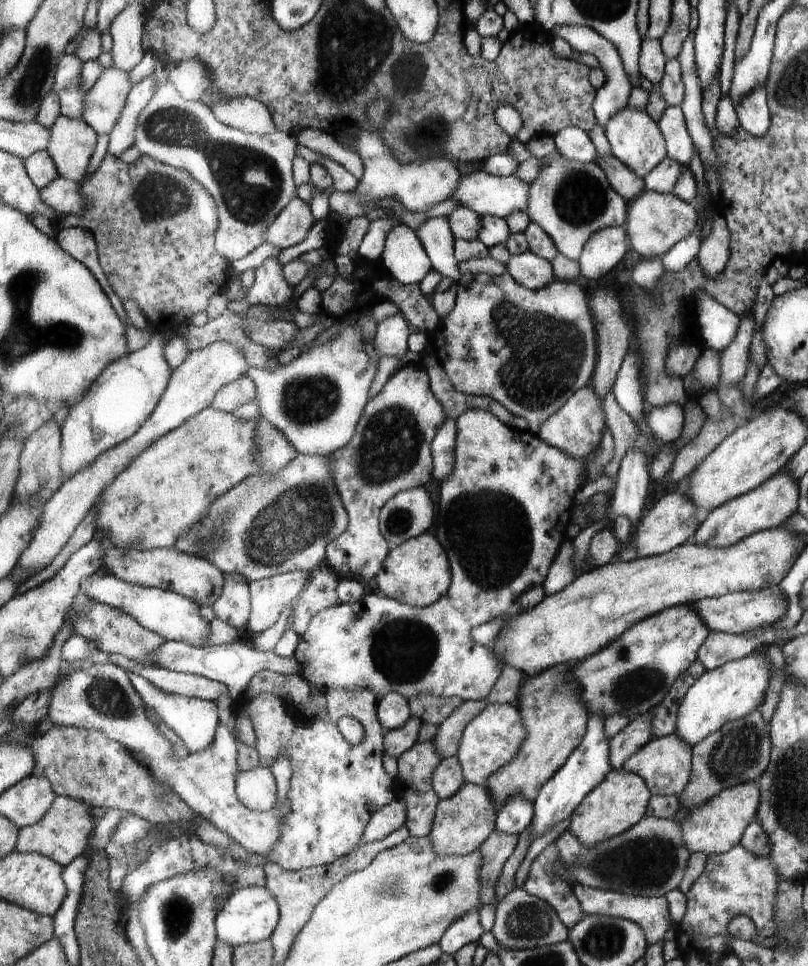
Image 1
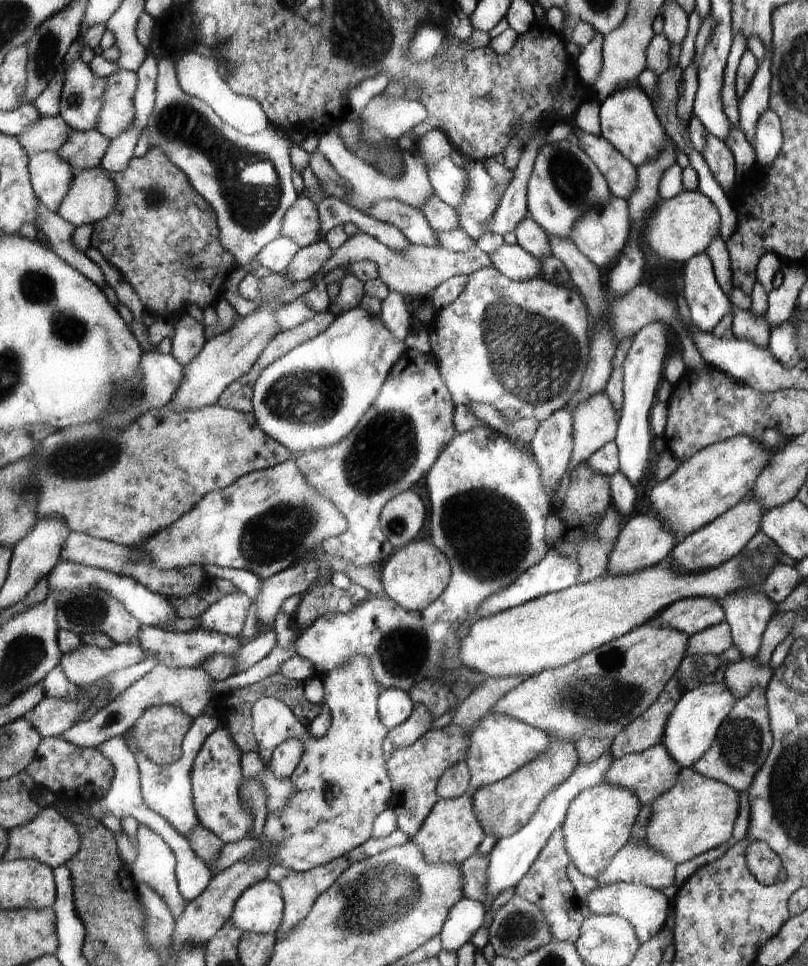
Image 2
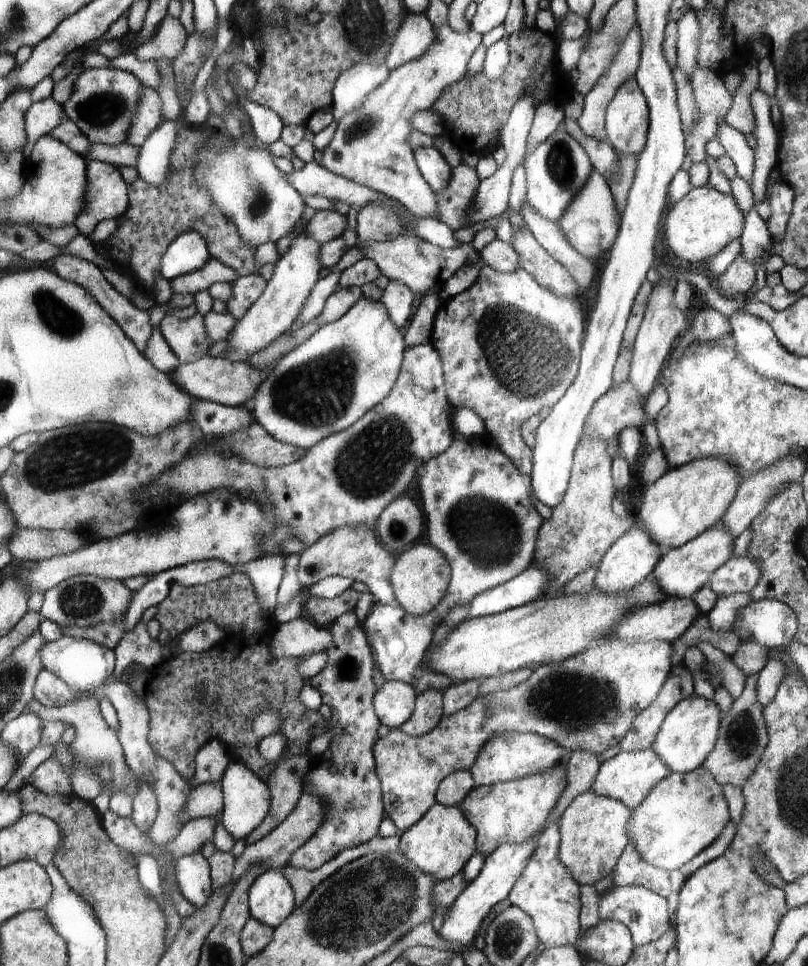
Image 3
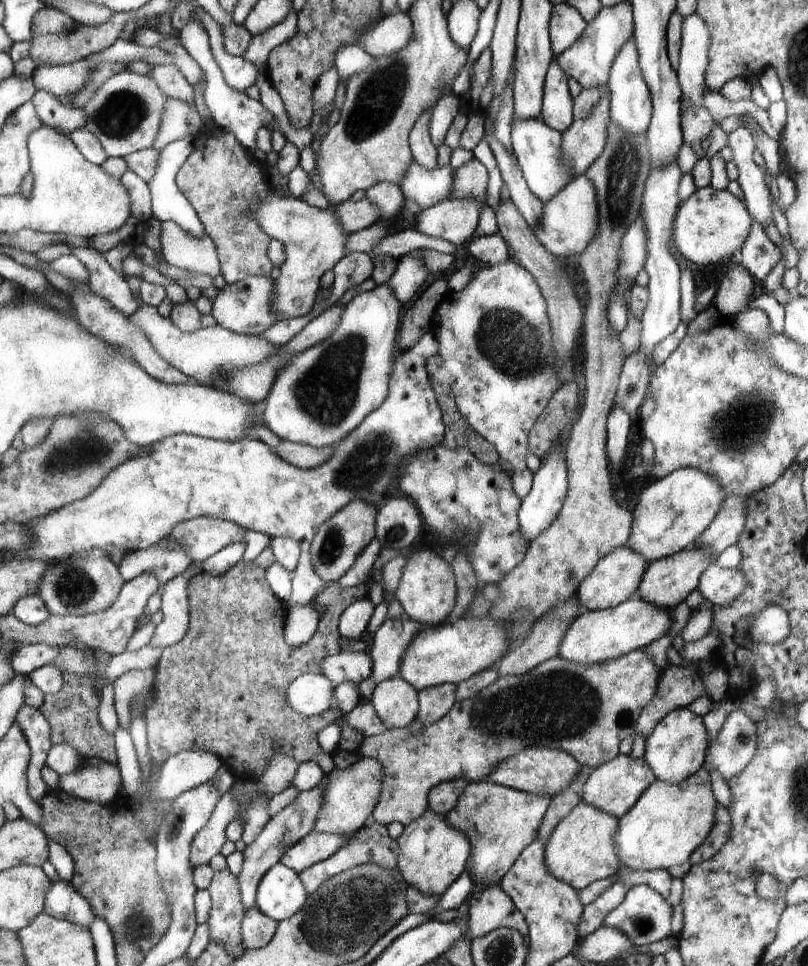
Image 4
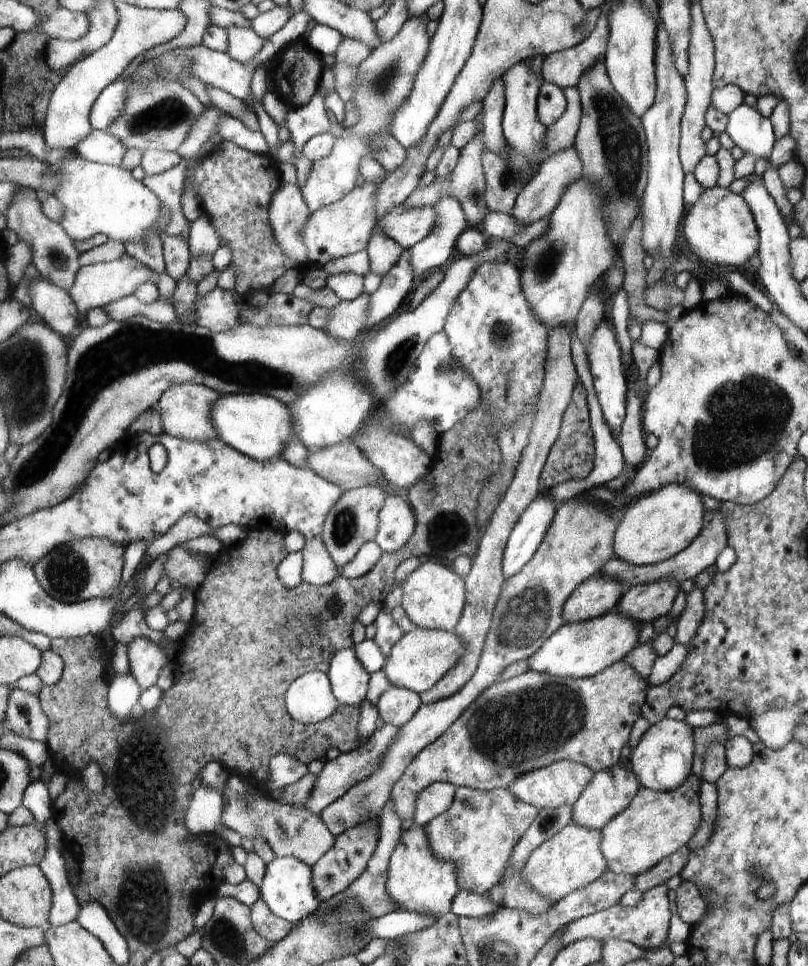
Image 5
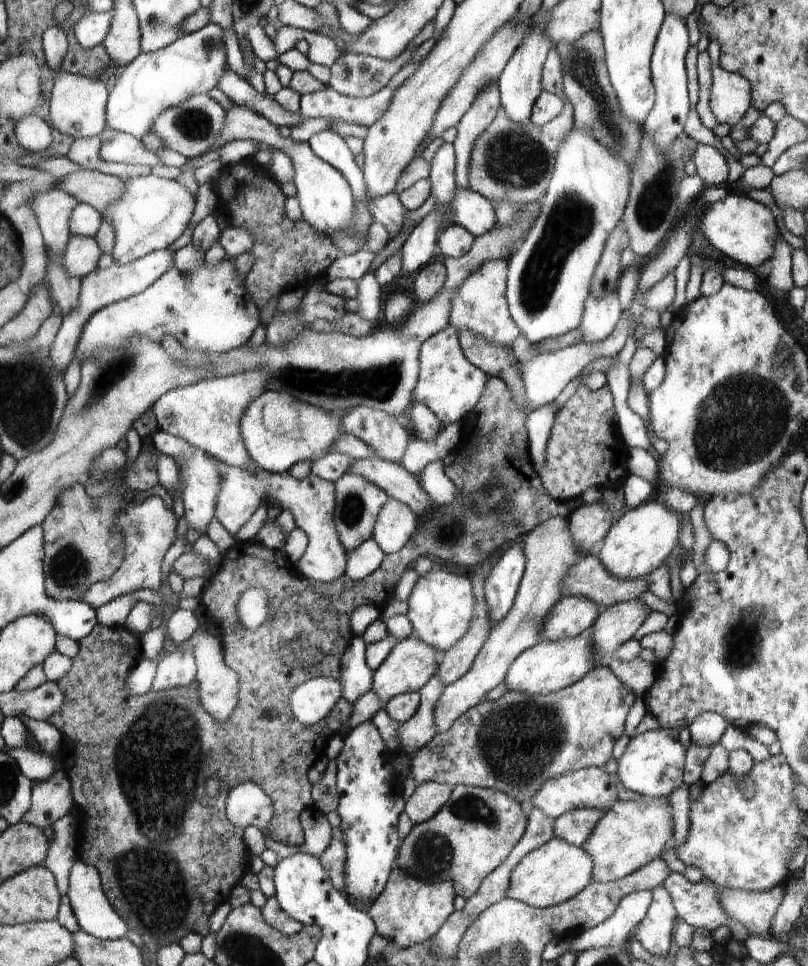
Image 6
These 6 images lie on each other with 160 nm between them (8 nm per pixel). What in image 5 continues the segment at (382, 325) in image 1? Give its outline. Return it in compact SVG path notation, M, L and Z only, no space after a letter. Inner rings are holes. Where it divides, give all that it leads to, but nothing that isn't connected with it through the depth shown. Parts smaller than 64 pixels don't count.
M440 195L432 208L437 214L436 224L420 242L410 248L412 268L415 270L417 282L432 271L439 269L450 258L456 239L469 226L461 202L454 195Z

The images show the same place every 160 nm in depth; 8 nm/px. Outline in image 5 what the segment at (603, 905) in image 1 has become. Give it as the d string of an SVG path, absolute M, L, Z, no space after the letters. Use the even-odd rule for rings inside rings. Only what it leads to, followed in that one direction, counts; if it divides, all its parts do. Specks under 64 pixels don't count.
M664 883L645 891L640 906L636 908L626 908L618 903L609 909L568 923L561 932L561 946L568 946L580 939L600 940L601 938L614 937L623 938L646 950L649 948L660 949L668 938L668 924L670 924L670 906L668 906L668 898L666 898L666 894L668 894L666 885Z

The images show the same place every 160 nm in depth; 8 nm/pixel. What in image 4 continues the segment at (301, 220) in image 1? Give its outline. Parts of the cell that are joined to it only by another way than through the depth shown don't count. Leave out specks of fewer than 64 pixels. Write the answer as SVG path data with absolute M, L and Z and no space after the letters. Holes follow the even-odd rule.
M350 198L333 208L333 212L337 212L341 223L350 234L376 224L381 216L374 203L366 198L360 201L352 201Z

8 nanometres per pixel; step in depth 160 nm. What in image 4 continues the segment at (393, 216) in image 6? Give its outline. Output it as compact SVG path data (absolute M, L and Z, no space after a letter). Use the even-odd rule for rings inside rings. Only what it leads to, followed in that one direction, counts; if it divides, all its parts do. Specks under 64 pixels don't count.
M446 199L421 210L414 224L420 234L460 246L473 238L479 219L479 204L473 199Z

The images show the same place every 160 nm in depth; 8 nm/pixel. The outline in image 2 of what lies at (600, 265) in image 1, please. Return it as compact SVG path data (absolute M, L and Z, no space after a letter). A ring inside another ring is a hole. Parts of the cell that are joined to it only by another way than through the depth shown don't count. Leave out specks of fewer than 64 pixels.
M613 196L608 205L600 211L590 212L584 218L578 218L572 226L570 238L598 270L605 273L622 254L628 238L630 238L630 214L627 200Z

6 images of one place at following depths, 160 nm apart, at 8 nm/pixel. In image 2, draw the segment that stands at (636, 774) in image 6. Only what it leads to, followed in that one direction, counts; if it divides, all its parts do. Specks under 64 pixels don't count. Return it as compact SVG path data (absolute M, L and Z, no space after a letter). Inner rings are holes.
M721 680L712 683L700 683L695 688L686 690L676 708L670 714L665 726L662 744L666 746L670 756L680 764L680 768L693 768L705 756L712 742L716 740L718 729L733 710L736 696Z

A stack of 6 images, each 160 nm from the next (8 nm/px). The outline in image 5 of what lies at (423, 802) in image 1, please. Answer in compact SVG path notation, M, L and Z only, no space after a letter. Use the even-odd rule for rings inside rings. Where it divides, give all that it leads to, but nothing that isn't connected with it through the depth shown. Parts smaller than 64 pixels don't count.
M618 661L590 678L573 679L528 671L506 680L501 678L486 689L458 720L436 741L418 753L404 776L393 786L392 804L403 819L414 818L420 794L435 782L481 791L506 789L514 779L558 761L584 763L595 773L612 769L620 758L622 746L628 742L632 724L640 717L648 682L626 661Z

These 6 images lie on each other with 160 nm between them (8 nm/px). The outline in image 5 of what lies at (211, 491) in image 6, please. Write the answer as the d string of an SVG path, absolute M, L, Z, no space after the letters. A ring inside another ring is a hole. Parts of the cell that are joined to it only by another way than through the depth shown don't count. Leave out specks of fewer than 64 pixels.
M189 512L178 521L176 526L170 529L170 532L166 532L165 535L154 540L153 543L147 547L143 560L146 560L146 556L150 554L150 562L152 563L160 555L168 553L183 543L211 535L213 529L213 526L209 522L206 522L201 516L198 516L195 512Z

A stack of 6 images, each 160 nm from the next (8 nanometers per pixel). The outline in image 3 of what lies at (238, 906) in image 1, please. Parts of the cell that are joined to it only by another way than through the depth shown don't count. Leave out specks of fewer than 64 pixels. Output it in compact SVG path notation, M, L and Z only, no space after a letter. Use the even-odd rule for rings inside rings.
M266 870L248 890L248 910L258 922L275 929L287 921L296 909L292 884L280 870Z

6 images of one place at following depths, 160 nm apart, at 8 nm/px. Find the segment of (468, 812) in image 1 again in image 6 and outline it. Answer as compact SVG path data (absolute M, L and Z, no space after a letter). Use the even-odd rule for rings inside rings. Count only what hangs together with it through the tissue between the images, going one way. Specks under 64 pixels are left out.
M397 860L385 893L376 898L376 901L365 912L377 924L377 934L388 938L398 948L410 949L412 946L430 941L430 938L435 937L441 931L441 927L455 912L455 896L456 890L450 880L438 883L422 882L408 871L402 870Z

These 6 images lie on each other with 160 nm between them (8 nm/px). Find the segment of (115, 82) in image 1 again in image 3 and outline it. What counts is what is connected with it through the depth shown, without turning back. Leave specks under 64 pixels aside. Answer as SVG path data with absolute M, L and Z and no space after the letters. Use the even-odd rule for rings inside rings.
M142 84L142 102L138 106L138 116L130 130L129 143L138 147L142 146L158 126L167 122L164 112L162 112L162 106L164 106L164 102L162 102L160 94L154 88Z

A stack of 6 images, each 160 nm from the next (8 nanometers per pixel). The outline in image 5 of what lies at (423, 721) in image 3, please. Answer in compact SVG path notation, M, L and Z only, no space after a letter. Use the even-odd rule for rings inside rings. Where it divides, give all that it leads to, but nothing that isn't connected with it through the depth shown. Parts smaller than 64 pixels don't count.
M556 327L549 330L549 332L549 354L548 361L545 363L544 384L538 394L538 410L530 431L529 443L522 451L521 459L517 464L515 475L510 481L507 491L490 515L489 521L479 538L479 545L475 557L472 559L470 572L465 576L468 601L466 601L464 616L458 621L457 628L453 630L465 642L464 657L432 689L420 694L422 705L434 705L438 701L458 694L471 680L477 666L480 664L481 653L484 652L485 638L488 636L493 613L496 611L497 602L500 600L501 589L504 588L503 562L509 534L513 532L514 525L520 520L521 514L530 508L539 495L541 473L544 470L545 461L548 460L550 449L558 438L561 421L566 407L570 404L571 394L578 382L578 374L572 363L569 331L565 327Z

